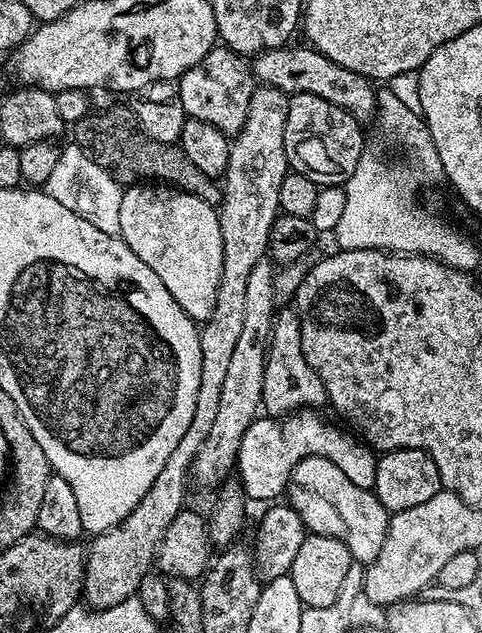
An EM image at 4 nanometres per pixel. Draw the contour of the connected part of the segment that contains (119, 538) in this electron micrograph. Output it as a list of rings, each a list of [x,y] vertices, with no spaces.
[[[262,84],[256,85],[253,96],[249,102],[249,116],[245,116],[245,124],[241,128],[241,132],[234,135],[230,139],[231,151],[229,152],[229,162],[227,173],[221,178],[221,201],[218,203],[217,209],[219,211],[219,223],[221,224],[221,248],[223,249],[223,259],[221,260],[221,284],[217,288],[217,300],[213,304],[213,316],[208,322],[202,323],[199,339],[201,340],[201,388],[197,388],[197,408],[193,408],[193,420],[189,420],[189,428],[185,428],[185,436],[181,436],[181,441],[177,443],[177,448],[173,448],[173,453],[170,454],[169,460],[165,460],[165,465],[162,466],[161,472],[157,472],[157,480],[153,480],[153,484],[149,488],[149,492],[145,492],[145,496],[137,504],[137,508],[133,508],[133,512],[129,512],[129,516],[125,516],[125,520],[121,520],[113,528],[109,528],[103,534],[96,534],[90,539],[91,546],[86,547],[87,552],[87,571],[83,577],[83,593],[81,595],[82,601],[86,603],[90,609],[104,610],[109,608],[113,604],[119,604],[121,600],[126,598],[136,597],[141,580],[145,575],[152,573],[155,565],[155,553],[157,548],[161,544],[161,540],[165,536],[165,528],[169,528],[169,524],[173,524],[173,516],[177,516],[185,509],[185,503],[183,502],[187,498],[187,482],[189,486],[189,479],[191,478],[191,465],[193,460],[197,456],[197,451],[201,449],[201,444],[205,444],[206,437],[209,436],[209,432],[213,428],[213,423],[217,416],[217,407],[219,401],[221,401],[221,391],[225,375],[229,369],[229,363],[233,356],[235,345],[237,340],[241,336],[245,321],[245,299],[247,283],[249,281],[250,274],[253,273],[253,268],[257,263],[264,261],[265,255],[268,253],[268,246],[270,244],[270,229],[273,228],[275,218],[281,214],[279,208],[279,201],[277,200],[277,192],[281,192],[281,180],[285,180],[285,176],[289,173],[289,167],[287,165],[287,157],[285,156],[285,116],[289,116],[289,97],[286,94],[282,94],[277,88],[272,86],[264,86]]]

